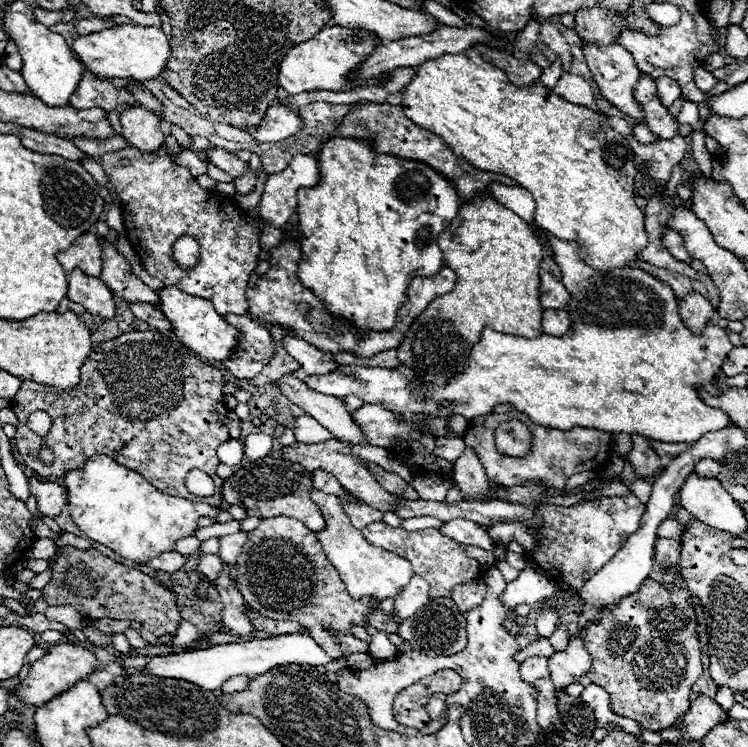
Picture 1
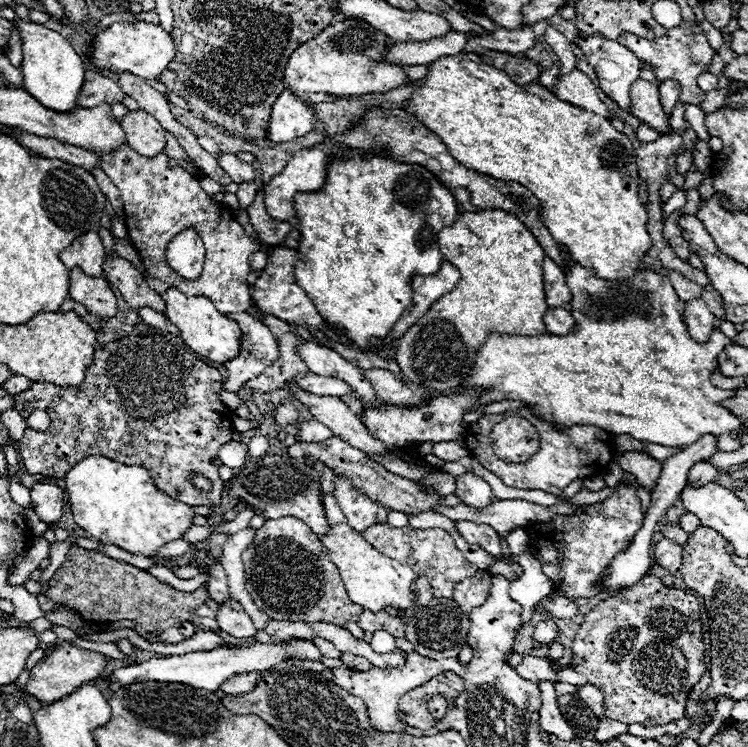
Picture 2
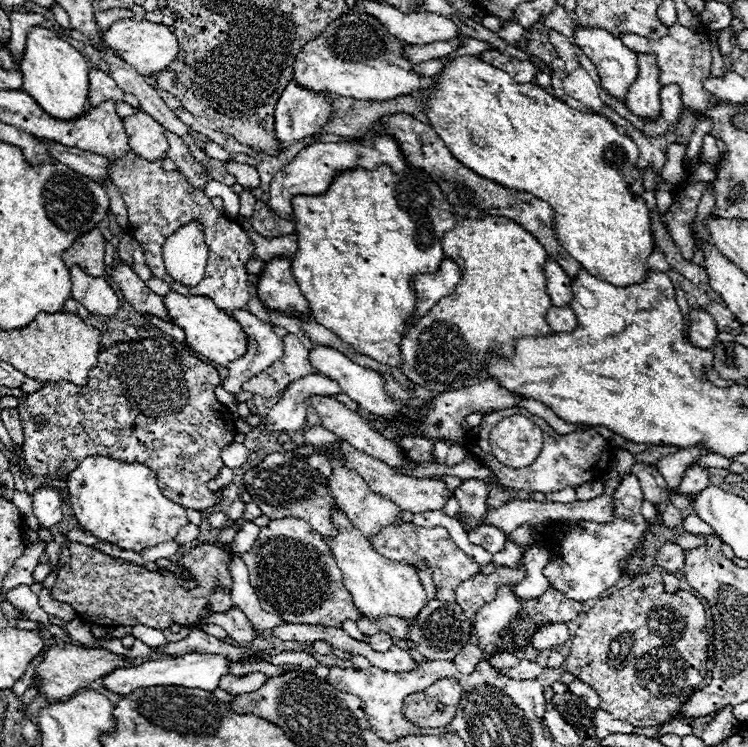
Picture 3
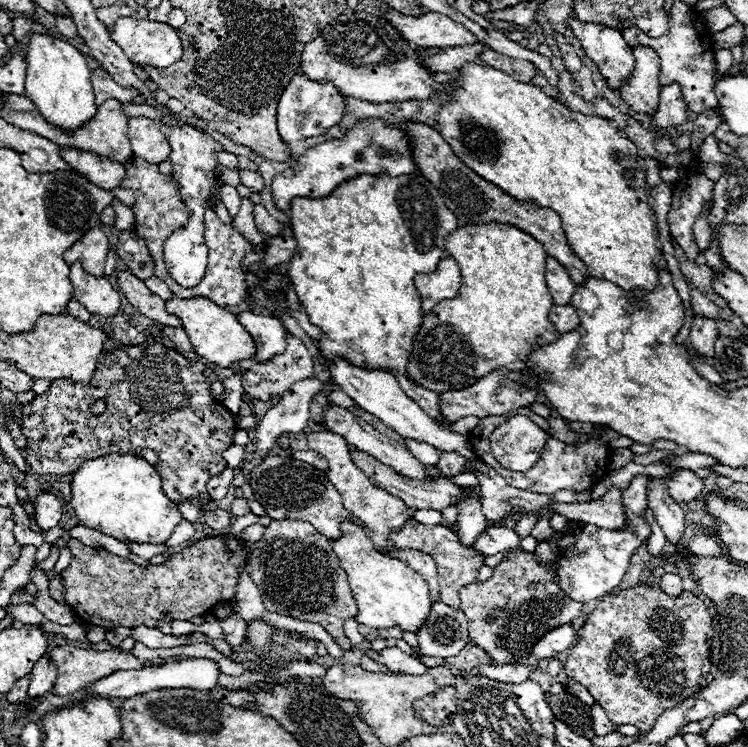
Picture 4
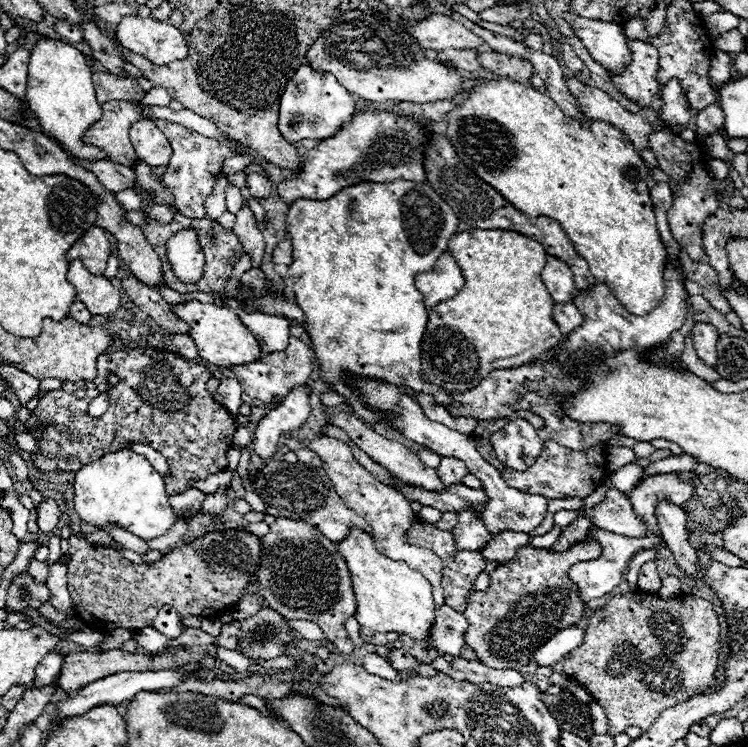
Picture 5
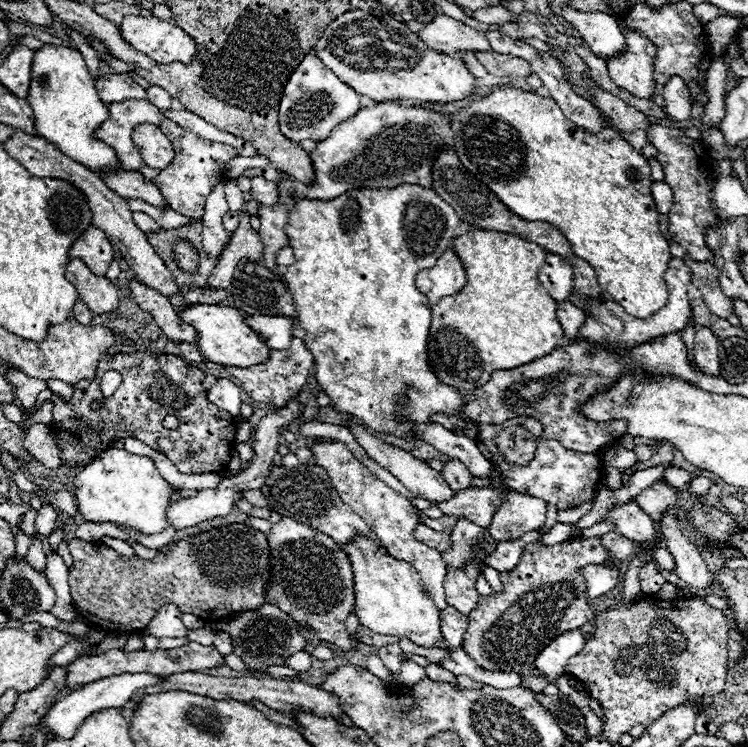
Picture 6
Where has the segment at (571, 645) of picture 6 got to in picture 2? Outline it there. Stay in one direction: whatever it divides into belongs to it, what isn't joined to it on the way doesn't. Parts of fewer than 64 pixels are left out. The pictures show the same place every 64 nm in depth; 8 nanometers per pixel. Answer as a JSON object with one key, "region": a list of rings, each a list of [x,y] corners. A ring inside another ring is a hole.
{"region":[[[548,618],[548,620],[538,622],[538,626],[534,630],[534,640],[536,640],[536,644],[550,644],[556,638],[560,638],[560,634],[562,632],[560,632],[558,624],[552,618]]]}

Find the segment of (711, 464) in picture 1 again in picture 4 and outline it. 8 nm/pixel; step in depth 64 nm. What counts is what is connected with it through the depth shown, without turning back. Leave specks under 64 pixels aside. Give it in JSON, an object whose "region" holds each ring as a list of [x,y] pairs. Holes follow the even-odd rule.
{"region":[[[678,470],[678,472],[670,474],[670,476],[666,476],[664,482],[666,482],[668,494],[672,494],[672,498],[676,502],[694,500],[704,488],[702,478],[698,478],[694,472],[688,472],[688,470]]]}

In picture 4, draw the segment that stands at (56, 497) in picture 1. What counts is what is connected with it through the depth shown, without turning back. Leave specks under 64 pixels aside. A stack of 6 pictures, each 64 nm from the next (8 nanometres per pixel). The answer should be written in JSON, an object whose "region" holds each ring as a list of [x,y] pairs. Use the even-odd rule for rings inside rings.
{"region":[[[40,494],[34,500],[34,510],[36,510],[36,522],[42,530],[58,526],[62,516],[62,504],[54,494]]]}

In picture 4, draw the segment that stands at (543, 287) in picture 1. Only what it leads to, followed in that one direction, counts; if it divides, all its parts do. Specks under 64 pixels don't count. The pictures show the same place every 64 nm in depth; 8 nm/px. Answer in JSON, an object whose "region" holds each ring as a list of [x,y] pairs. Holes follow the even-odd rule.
{"region":[[[550,256],[546,260],[546,284],[554,304],[570,304],[576,284],[572,282],[568,270],[556,258]]]}

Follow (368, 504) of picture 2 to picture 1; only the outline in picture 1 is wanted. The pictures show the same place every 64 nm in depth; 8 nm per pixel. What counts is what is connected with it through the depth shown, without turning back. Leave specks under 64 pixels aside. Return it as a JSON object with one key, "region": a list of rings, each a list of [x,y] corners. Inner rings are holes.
{"region":[[[340,498],[340,504],[342,504],[344,512],[348,514],[352,526],[358,528],[358,530],[366,528],[368,524],[372,524],[372,522],[376,522],[376,520],[382,520],[382,516],[384,516],[384,512],[380,512],[380,510],[376,510],[376,508],[372,508],[372,506],[368,506],[368,504],[362,502],[362,500],[346,502],[344,498]]]}

